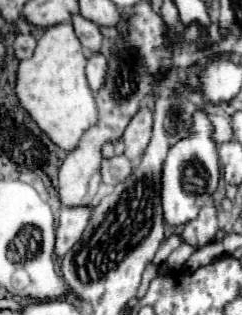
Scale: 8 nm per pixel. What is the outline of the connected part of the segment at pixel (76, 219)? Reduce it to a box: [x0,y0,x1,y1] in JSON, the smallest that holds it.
[55,207,91,257]

